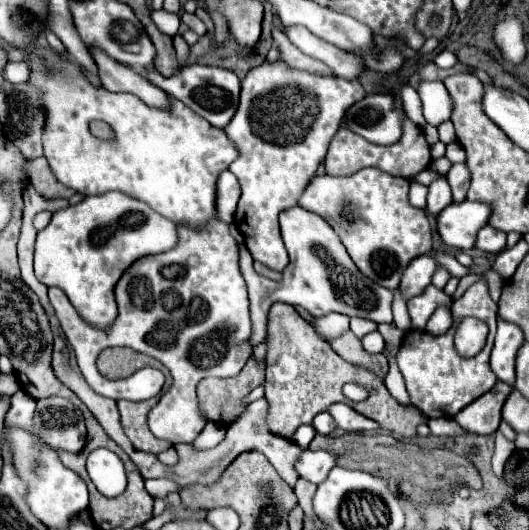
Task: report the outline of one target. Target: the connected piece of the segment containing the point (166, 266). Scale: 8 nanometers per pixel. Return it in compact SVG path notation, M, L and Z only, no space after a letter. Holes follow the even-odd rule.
M210 219L204 225L200 225L198 229L188 227L186 223L178 223L176 231L178 231L178 243L174 249L158 253L158 255L140 257L124 271L124 275L116 283L118 317L108 331L92 329L90 325L86 325L78 317L76 309L72 309L72 305L62 289L58 289L58 287L48 289L48 297L56 311L60 327L62 327L66 339L70 341L70 345L74 347L78 367L80 367L86 383L102 397L114 399L114 381L102 377L96 367L96 357L106 347L130 347L138 353L158 359L160 363L164 363L168 367L168 371L172 373L172 387L162 395L158 405L150 411L148 425L150 425L150 431L158 439L166 439L172 445L192 443L206 425L206 419L200 413L196 385L204 377L234 377L240 373L240 369L252 357L252 351L248 345L252 325L250 325L250 315L248 315L246 283L238 271L238 247L236 247L236 239L230 235L228 225L218 219L214 219L214 221ZM178 319L182 319L182 325L184 325L180 329L180 335L178 335L178 331L172 329L172 325L176 327Z

